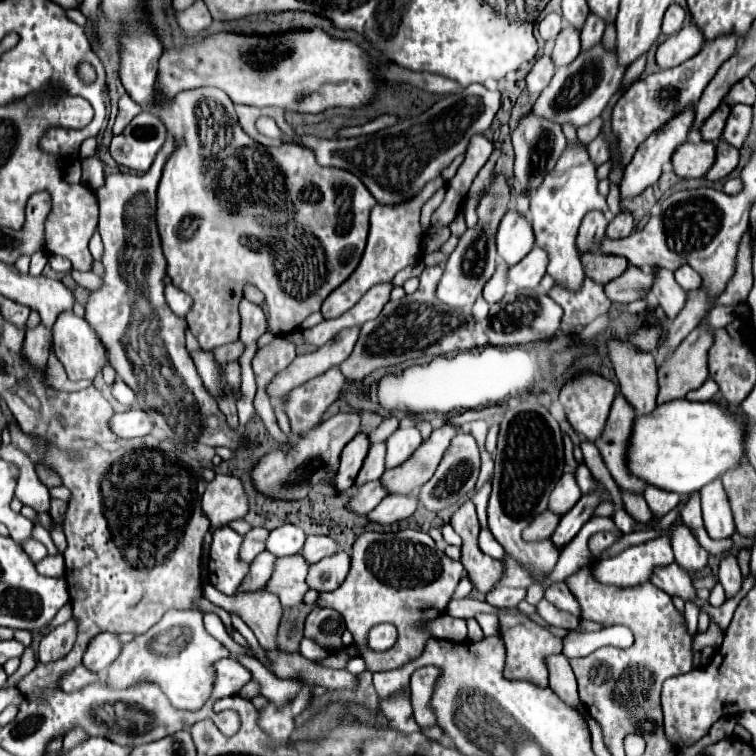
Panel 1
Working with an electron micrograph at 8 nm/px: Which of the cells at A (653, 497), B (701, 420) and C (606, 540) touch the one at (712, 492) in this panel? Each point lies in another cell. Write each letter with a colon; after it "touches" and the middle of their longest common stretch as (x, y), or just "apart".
A: apart
B: touches (708, 483)
C: apart

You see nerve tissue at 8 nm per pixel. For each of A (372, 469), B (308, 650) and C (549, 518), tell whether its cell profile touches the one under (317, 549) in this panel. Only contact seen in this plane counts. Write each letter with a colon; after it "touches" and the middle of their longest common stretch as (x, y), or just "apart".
A: apart
B: apart
C: apart

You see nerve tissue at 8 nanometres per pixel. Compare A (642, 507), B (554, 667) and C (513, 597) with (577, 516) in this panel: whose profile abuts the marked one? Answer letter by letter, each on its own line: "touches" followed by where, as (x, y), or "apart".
A: apart
B: apart
C: apart

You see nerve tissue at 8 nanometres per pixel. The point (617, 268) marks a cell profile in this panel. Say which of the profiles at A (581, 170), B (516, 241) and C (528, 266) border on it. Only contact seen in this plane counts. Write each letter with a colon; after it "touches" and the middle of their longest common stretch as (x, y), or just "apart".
A: touches (581, 265)
B: apart
C: apart

